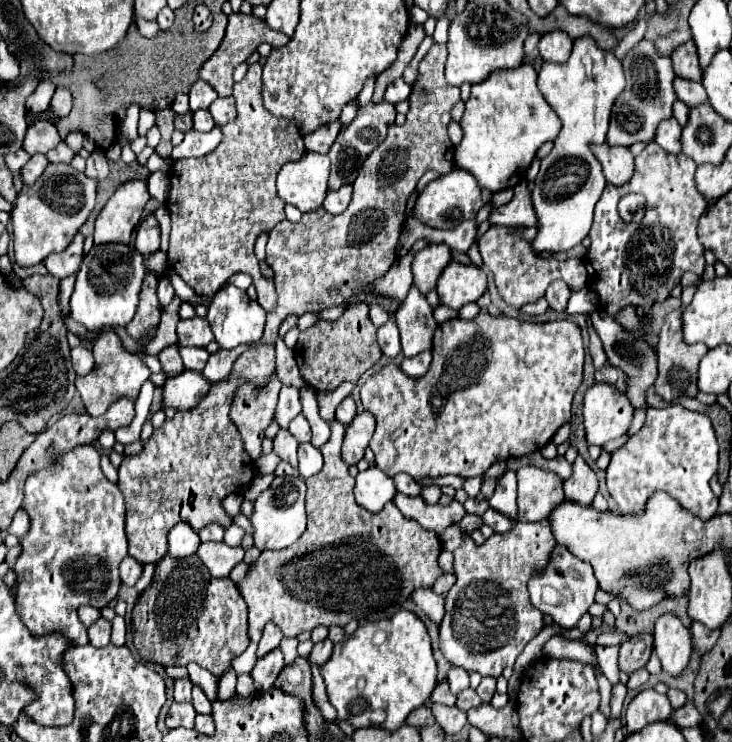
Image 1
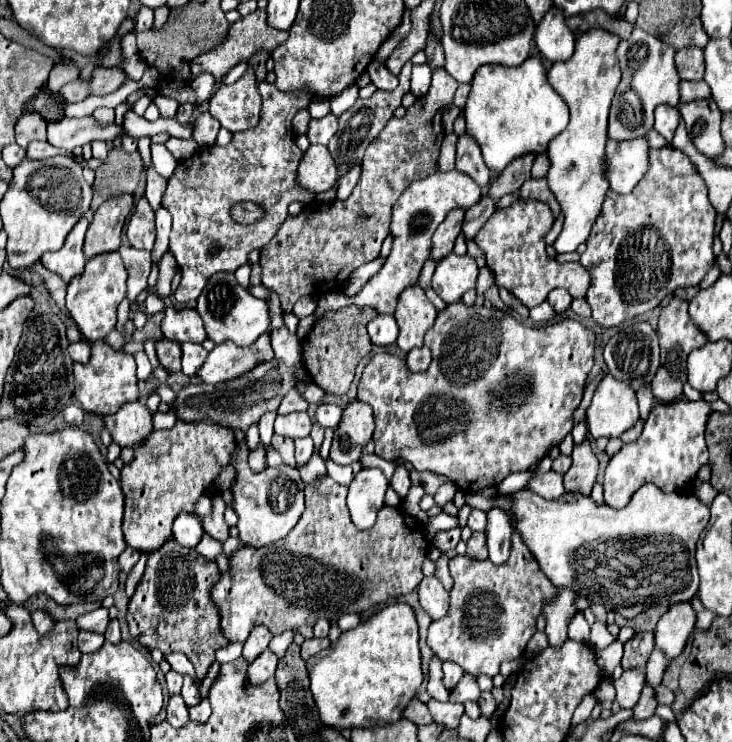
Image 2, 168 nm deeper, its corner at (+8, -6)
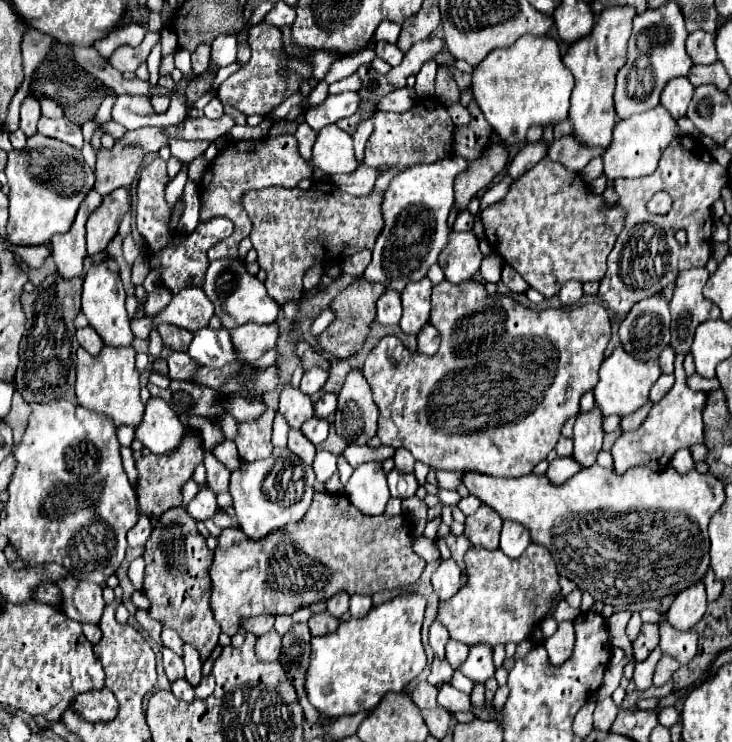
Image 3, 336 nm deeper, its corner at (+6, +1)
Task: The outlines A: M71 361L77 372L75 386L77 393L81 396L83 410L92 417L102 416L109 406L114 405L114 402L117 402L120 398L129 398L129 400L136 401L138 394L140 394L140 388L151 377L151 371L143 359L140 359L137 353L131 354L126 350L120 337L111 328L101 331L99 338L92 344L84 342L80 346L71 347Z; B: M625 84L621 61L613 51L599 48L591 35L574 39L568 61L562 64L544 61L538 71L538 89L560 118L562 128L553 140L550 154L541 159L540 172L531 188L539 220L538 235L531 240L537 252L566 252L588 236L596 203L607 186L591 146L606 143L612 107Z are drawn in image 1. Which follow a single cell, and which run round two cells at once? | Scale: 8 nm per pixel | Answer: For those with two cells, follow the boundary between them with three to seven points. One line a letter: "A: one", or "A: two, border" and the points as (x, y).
A: two, border (91, 344), (94, 358), (93, 365), (87, 373), (77, 375)
B: one

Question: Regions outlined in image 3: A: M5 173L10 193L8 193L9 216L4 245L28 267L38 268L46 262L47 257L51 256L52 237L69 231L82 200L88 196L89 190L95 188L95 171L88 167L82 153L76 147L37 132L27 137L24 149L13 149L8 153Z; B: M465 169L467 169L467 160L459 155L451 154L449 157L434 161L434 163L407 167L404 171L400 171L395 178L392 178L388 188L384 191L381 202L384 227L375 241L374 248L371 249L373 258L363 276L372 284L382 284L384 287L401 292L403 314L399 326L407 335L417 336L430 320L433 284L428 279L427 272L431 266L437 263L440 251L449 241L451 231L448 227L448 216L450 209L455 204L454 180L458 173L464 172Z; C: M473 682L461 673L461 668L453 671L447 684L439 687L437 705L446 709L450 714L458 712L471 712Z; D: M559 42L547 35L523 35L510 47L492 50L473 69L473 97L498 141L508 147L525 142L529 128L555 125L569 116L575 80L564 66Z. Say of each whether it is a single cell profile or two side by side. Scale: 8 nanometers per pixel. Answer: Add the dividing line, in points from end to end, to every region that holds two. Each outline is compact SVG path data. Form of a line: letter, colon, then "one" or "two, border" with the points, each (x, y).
A: two, border (6, 241), (8, 240), (16, 244), (49, 246)
B: two, border (426, 276), (418, 280), (412, 280), (403, 289), (403, 292)
C: two, border (447, 684), (449, 683), (469, 694)
D: one

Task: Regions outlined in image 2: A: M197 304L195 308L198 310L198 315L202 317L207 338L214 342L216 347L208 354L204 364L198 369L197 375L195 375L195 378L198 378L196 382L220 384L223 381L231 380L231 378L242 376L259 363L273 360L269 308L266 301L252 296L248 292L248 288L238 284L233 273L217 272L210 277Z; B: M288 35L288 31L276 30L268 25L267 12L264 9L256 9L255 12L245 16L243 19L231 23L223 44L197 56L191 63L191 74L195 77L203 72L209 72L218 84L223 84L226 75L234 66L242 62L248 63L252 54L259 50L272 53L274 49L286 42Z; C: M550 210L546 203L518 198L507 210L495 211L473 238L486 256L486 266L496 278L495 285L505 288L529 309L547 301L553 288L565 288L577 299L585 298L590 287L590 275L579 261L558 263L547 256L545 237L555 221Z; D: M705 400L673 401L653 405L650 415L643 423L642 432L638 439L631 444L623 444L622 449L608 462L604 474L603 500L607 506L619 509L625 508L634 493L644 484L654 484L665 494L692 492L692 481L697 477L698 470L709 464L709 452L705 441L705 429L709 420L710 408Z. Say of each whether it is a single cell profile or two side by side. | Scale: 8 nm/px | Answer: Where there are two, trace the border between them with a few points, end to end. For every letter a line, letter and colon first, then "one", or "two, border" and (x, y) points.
A: two, border (269, 329), (246, 346), (239, 346), (228, 340), (216, 345)
B: one
C: one
D: one

